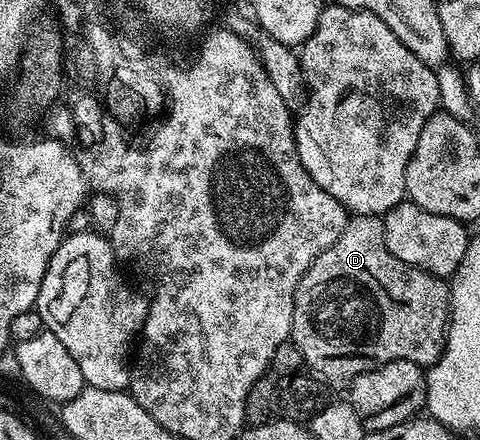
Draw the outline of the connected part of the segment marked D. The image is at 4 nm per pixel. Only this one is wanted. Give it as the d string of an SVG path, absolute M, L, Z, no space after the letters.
M357 214L348 217L341 236L301 276L295 289L290 341L324 383L350 384L357 376L393 360L434 366L447 344L450 320L450 285L397 260L385 244L380 215Z

